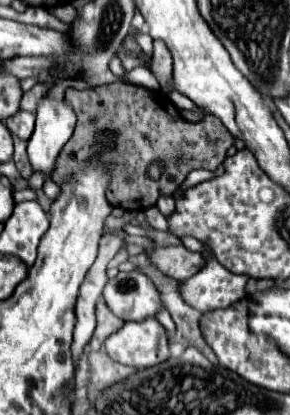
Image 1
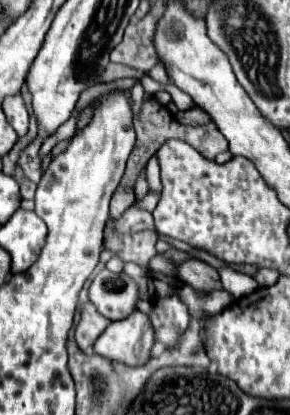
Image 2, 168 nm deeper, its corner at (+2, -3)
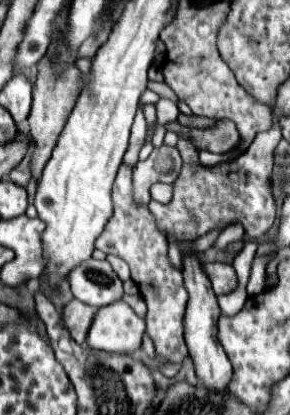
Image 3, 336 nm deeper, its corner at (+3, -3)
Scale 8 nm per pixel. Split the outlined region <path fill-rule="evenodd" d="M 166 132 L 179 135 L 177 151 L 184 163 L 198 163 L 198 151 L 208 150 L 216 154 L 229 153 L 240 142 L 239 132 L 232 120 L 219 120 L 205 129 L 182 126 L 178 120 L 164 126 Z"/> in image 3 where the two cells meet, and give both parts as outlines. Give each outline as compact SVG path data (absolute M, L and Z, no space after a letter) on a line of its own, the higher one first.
M178 120L164 126L166 132L186 136L186 140L195 146L197 151L208 150L216 154L229 153L240 142L239 132L232 120L219 120L205 129L182 126Z
M179 135L177 151L180 152L184 163L198 163L198 151L191 142L186 140L186 136Z

